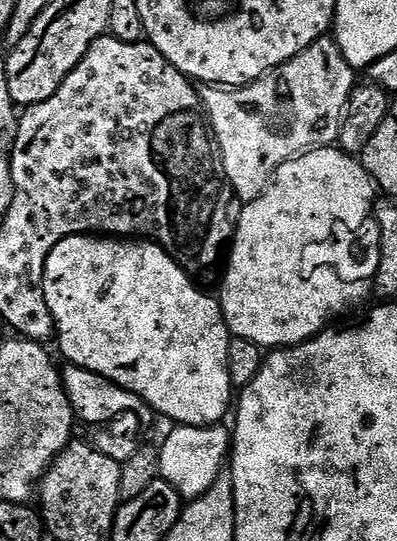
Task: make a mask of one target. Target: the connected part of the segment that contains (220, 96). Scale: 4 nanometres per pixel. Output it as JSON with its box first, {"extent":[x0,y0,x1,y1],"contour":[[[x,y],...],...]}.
{"extent":[203,38,355,194],"contour":[[[322,38],[286,64],[280,64],[273,71],[265,73],[259,80],[246,83],[236,90],[226,90],[221,86],[210,87],[210,92],[204,93],[203,104],[216,139],[225,140],[223,156],[227,161],[227,175],[234,193],[241,194],[245,184],[256,176],[272,177],[277,169],[287,161],[297,159],[302,152],[332,145],[336,141],[333,139],[347,128],[347,117],[355,95],[353,75],[355,69],[349,64],[336,39]]]}

